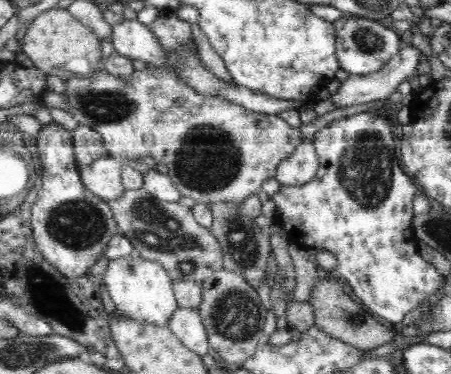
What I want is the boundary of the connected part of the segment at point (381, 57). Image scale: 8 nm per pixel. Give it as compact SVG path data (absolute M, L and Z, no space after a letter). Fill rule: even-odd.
M346 16L343 28L336 35L336 55L340 61L341 69L352 75L368 75L380 71L387 63L398 55L400 51L399 43L404 39L399 39L399 34L387 29L387 22L375 19L365 19L361 16Z

